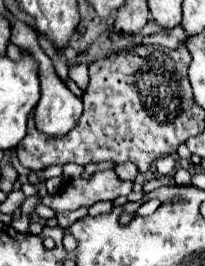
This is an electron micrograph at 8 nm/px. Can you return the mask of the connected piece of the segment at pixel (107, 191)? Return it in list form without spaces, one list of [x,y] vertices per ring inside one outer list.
[[[103,170],[103,172],[95,172],[89,180],[77,178],[65,182],[57,194],[47,194],[43,198],[29,196],[25,198],[21,210],[25,216],[29,216],[37,204],[45,204],[55,212],[69,212],[81,206],[89,208],[99,200],[115,200],[117,196],[127,196],[131,190],[133,190],[133,182],[119,180],[113,170]]]

